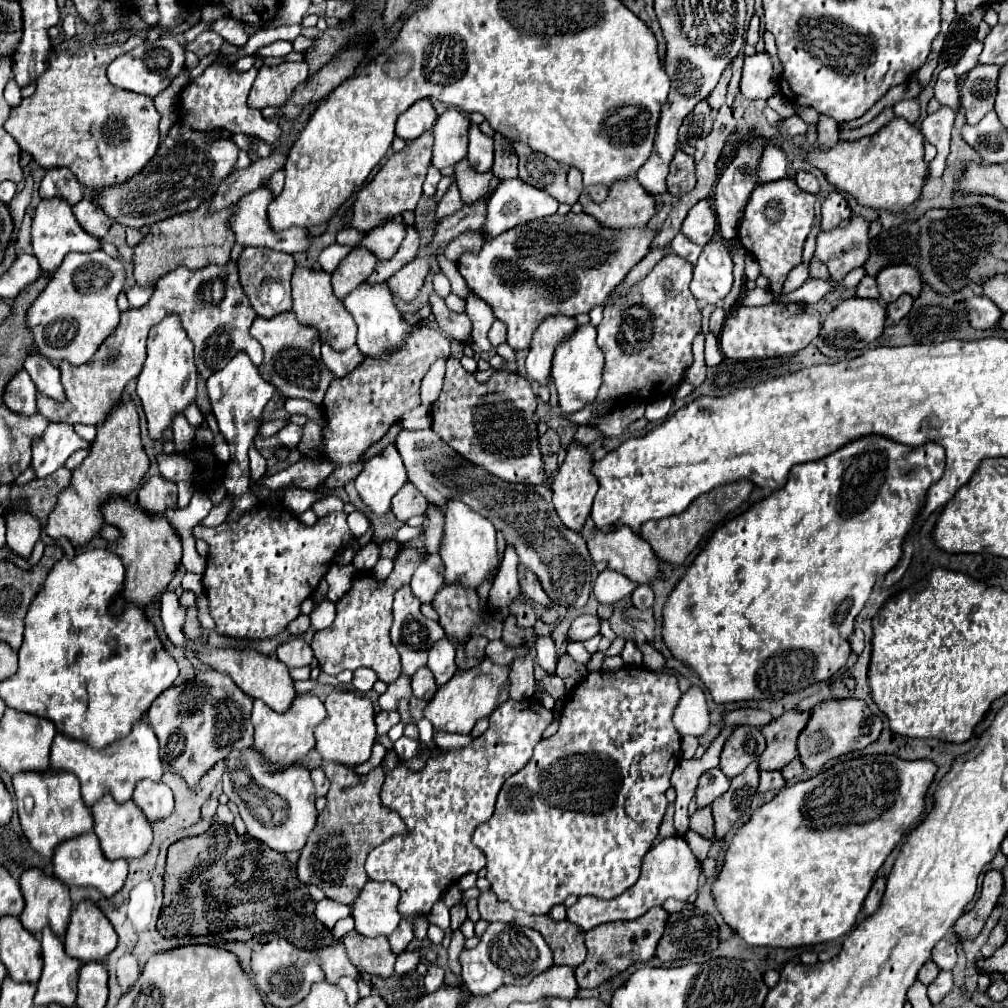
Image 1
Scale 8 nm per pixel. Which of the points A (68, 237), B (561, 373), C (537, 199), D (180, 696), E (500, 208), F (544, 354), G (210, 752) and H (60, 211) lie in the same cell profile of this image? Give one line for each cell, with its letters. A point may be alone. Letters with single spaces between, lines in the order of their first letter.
A H
B
C E
D G
F

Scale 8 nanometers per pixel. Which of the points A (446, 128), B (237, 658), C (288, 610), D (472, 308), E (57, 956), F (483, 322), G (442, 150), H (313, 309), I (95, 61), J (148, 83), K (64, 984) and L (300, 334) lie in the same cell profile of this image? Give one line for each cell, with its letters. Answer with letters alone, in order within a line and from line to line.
A G
B
C
D F
E K
H
I
J
L

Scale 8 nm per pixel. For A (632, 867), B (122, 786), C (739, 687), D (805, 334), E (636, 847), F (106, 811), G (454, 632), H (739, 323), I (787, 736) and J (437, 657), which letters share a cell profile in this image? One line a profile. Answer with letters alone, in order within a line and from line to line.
A E
B
C
D H
F
G
I
J

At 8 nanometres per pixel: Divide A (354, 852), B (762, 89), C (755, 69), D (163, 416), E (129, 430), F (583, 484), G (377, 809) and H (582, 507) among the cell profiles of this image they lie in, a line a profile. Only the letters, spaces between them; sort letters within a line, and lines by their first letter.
A G
B C
D
E
F H

